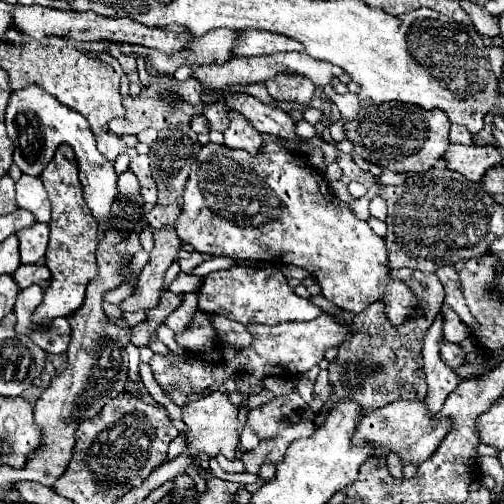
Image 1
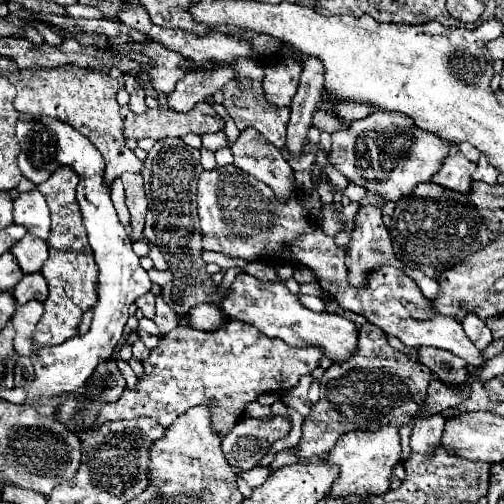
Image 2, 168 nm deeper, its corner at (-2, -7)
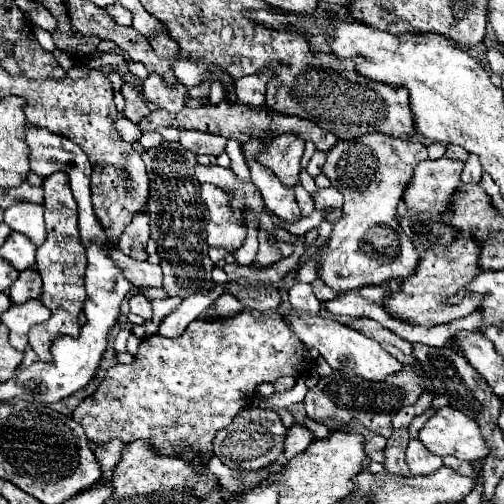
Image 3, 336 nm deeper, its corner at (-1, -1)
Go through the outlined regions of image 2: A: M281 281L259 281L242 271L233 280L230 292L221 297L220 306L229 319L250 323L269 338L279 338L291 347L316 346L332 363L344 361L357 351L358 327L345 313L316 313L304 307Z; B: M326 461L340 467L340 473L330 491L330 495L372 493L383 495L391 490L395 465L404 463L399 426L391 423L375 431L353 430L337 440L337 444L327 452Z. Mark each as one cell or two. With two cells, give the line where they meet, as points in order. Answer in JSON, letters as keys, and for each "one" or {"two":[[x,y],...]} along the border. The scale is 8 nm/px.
{"A":"one","B":"one"}

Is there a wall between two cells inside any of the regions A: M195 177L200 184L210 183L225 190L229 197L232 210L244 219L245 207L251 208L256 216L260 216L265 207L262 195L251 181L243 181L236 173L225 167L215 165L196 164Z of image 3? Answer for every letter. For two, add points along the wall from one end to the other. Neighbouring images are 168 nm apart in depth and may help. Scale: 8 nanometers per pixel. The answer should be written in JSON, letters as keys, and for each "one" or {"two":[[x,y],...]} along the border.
{"A":"one"}

